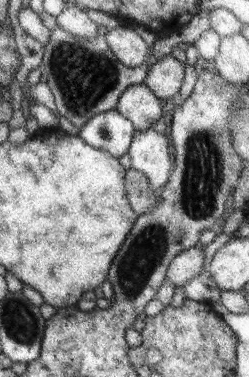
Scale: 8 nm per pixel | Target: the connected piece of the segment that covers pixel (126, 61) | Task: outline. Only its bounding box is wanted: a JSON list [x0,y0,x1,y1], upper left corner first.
[106,25,150,66]

